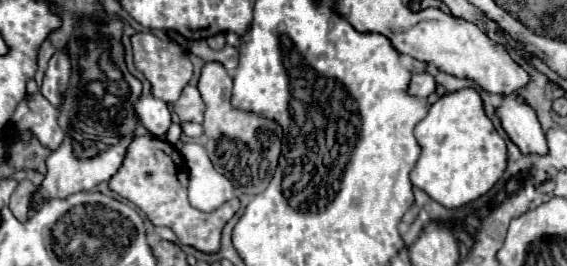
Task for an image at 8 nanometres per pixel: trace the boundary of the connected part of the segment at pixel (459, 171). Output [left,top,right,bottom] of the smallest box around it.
[411,87,507,209]

